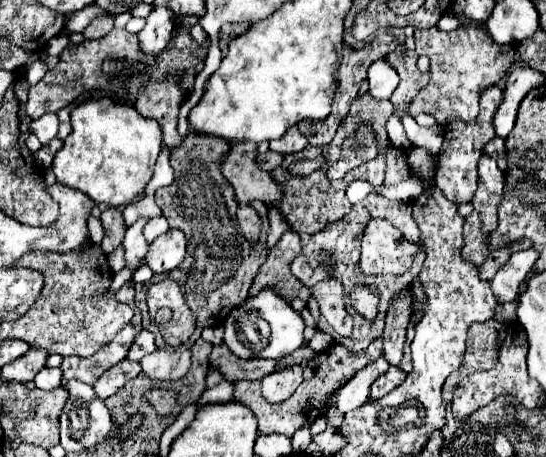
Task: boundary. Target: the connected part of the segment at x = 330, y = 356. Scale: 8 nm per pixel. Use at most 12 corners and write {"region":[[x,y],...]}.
{"region":[[383,338],[359,356],[333,344],[309,362],[287,402],[235,382],[261,434],[293,436],[325,412],[333,388],[383,356]]}

